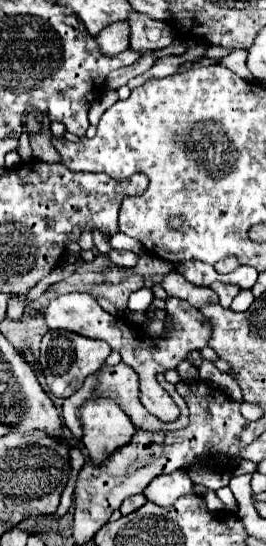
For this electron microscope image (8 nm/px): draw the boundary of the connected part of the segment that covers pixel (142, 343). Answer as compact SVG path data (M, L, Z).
M73 292L73 294L63 294L55 300L51 300L51 304L45 308L45 322L49 328L55 328L55 330L69 330L69 332L81 334L85 338L105 340L111 346L111 350L119 352L123 362L129 364L139 374L141 404L161 422L173 422L179 418L179 408L173 402L173 398L159 386L155 376L163 374L167 370L175 370L183 360L187 360L189 352L205 348L211 338L211 324L191 304L187 304L187 302L181 304L179 298L167 298L165 312L171 320L171 330L163 330L163 334L159 338L153 338L145 332L143 326L131 324L125 318L121 322L121 320L117 320L117 316L105 312L91 294Z

